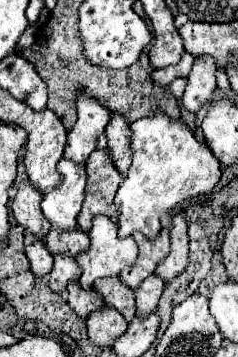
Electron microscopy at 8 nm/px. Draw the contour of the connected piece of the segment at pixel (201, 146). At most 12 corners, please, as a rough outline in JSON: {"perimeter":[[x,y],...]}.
{"perimeter":[[166,114],[136,120],[120,232],[210,192],[220,162]]}

